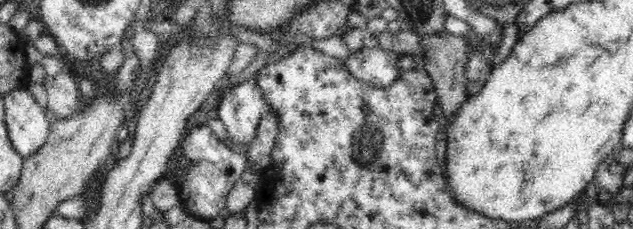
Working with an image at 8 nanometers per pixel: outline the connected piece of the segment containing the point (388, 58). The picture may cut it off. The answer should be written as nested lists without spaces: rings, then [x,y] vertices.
[[[378,46],[353,52],[349,58],[341,58],[355,78],[365,81],[377,88],[391,86],[403,74],[401,68],[396,67],[399,55],[395,51],[381,49]]]

